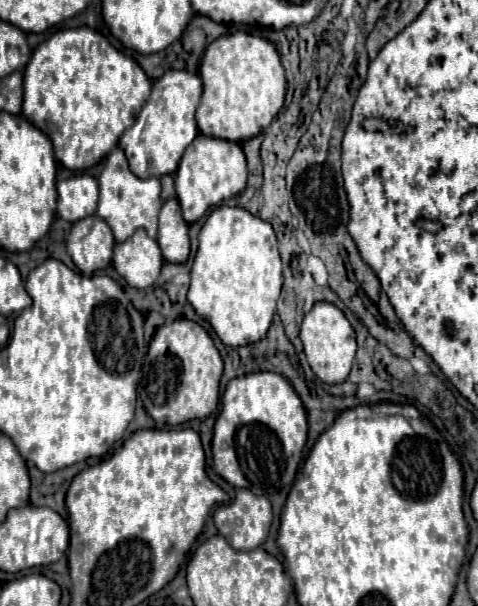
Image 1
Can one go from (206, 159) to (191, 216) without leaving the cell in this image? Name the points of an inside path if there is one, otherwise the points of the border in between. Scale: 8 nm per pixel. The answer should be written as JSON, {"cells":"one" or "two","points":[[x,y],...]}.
{"cells":"one","points":[[195,168],[196,213]]}

